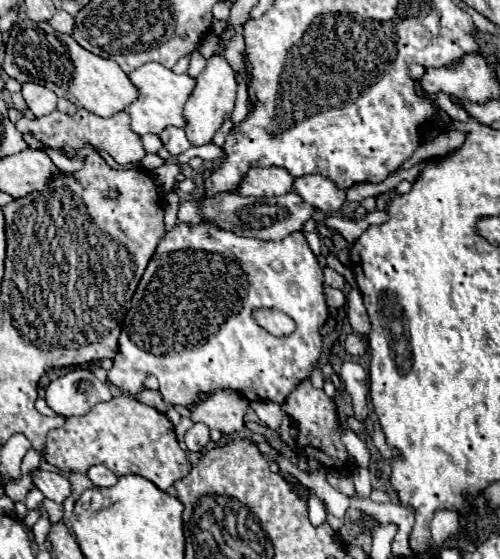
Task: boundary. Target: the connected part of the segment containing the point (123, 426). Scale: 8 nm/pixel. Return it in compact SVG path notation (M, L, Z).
M124 395L114 397L108 403L98 403L88 415L68 417L62 427L52 429L48 433L44 459L66 473L86 473L92 465L106 465L118 477L130 473L142 475L162 491L190 471L186 453L178 447L168 417L138 399Z

